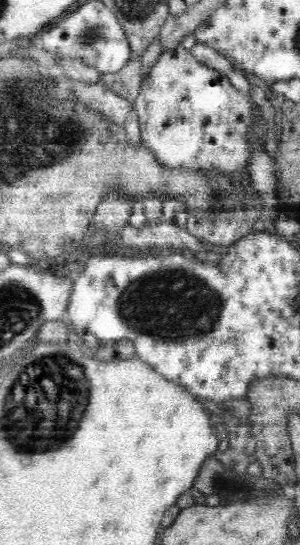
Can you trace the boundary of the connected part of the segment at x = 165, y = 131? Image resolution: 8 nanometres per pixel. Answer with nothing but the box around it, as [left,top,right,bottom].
[135,45,255,177]

